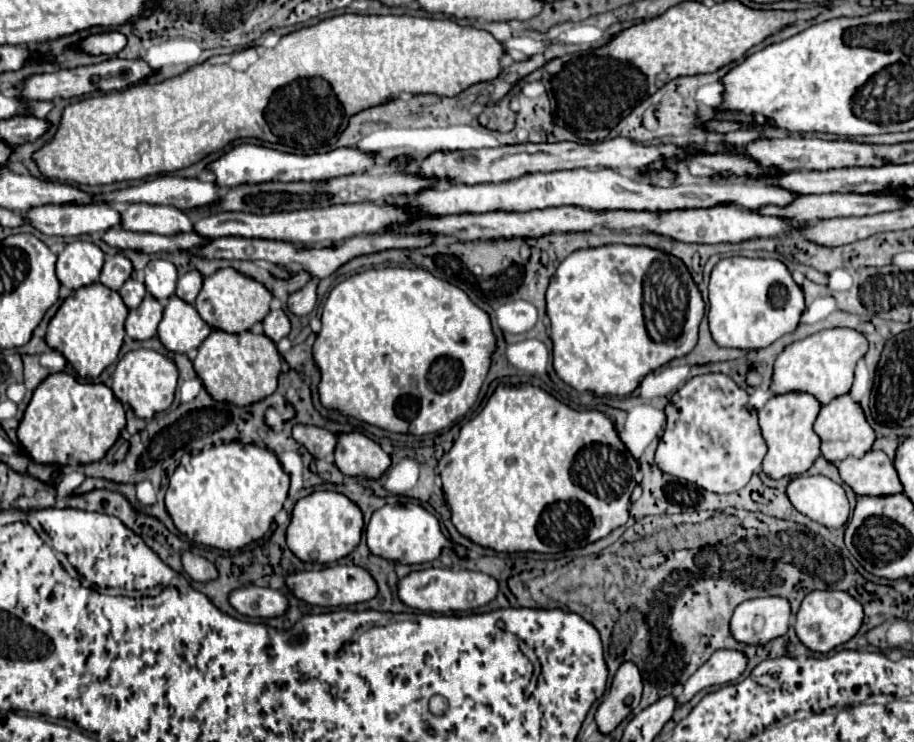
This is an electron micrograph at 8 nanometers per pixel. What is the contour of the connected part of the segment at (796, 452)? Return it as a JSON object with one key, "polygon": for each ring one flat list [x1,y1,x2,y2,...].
{"polygon":[[787,392,769,398,769,402,759,410,759,426,769,446,769,452,763,460,763,472,767,472,771,478,783,478,803,474,811,468,821,454,821,438,813,430,819,408,821,404,817,398,807,392]]}

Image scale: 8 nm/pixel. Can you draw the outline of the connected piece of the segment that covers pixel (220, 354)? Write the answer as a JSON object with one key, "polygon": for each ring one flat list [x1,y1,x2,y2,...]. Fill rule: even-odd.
{"polygon":[[213,330,209,338,201,342,193,364,205,390,213,398,221,402,233,402,237,406,247,406,273,394,277,390,277,378,281,372,281,356,275,342,269,336,253,334,251,330,239,334]]}

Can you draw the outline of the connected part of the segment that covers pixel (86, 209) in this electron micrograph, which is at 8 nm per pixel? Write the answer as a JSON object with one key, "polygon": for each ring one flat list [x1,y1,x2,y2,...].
{"polygon":[[111,204,97,206,41,206,27,214,31,226,43,234,83,236,103,234,121,226,121,212]]}

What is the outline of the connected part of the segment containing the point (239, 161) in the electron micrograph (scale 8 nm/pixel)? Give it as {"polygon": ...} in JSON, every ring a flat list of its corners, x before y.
{"polygon":[[241,144,235,146,231,152,223,154,215,162,209,164,209,170,217,176,217,186,237,186,237,184,259,184,259,182,319,182,319,180,331,180,339,176,349,176,357,172,371,170,377,154,375,152,363,152,357,148,337,148,327,154,311,154,311,156,299,156,299,154,287,154,265,146,253,146,253,144]]}

